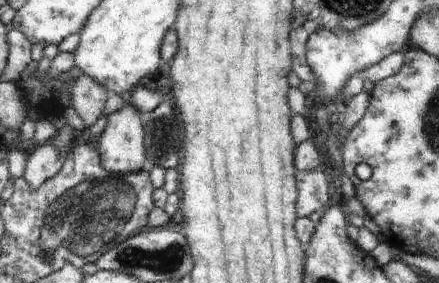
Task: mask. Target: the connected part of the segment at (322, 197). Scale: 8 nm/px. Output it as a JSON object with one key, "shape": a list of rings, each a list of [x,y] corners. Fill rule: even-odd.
{"shape":[[[296,171],[296,187],[298,187],[298,217],[308,218],[312,213],[324,213],[327,209],[330,189],[327,177],[323,171]]]}

